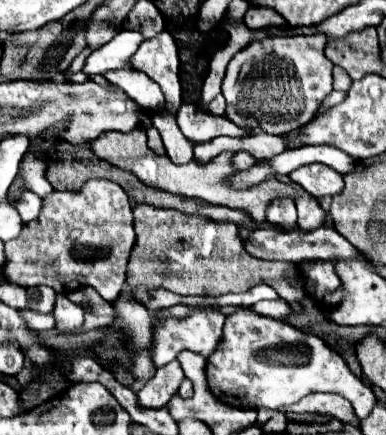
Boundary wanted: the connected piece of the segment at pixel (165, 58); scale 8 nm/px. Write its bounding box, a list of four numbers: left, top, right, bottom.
[130,32,182,114]

